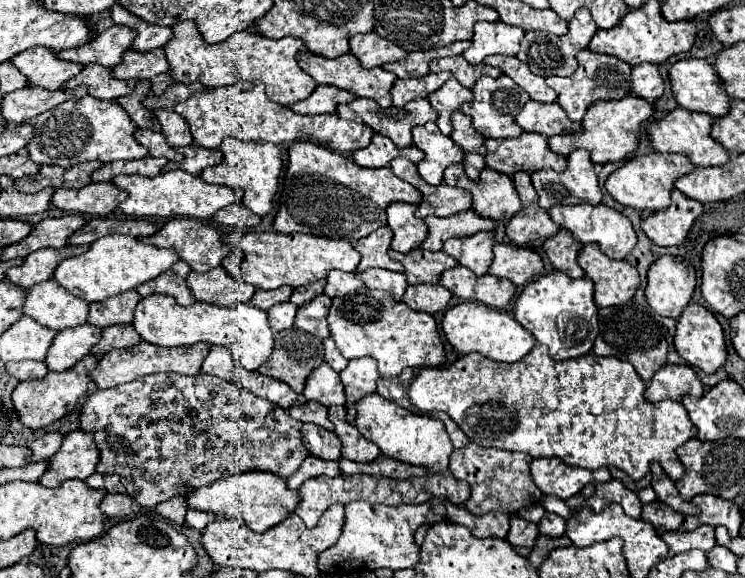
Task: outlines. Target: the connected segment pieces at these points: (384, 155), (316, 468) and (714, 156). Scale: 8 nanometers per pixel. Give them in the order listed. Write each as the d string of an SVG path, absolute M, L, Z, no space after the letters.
M375 134L371 138L371 144L367 148L361 148L361 150L357 150L353 154L353 160L359 166L363 166L363 168L383 168L383 166L389 166L389 162L393 158L399 158L399 156L405 156L407 160L411 160L411 162L417 164L417 162L421 162L423 152L417 146L397 148L391 138Z
M309 456L299 466L299 470L287 478L287 488L289 490L297 490L305 480L315 478L315 476L321 476L321 474L325 474L325 476L339 476L341 470L337 468L337 462L321 460L317 456Z
M675 108L671 110L667 116L663 116L661 120L655 120L647 126L647 136L651 140L651 146L655 152L669 152L669 154L683 154L689 158L689 162L693 166L721 166L725 164L725 160L729 158L729 152L725 148L721 148L721 144L717 144L709 132L713 126L713 118L705 116L701 112L689 112L685 108Z

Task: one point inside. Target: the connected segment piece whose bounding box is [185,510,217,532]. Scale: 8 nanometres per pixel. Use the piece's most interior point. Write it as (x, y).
(198, 520)

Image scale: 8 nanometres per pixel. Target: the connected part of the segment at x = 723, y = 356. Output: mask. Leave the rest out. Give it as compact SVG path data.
M695 302L685 306L685 312L677 318L673 346L675 346L675 352L683 360L687 360L691 366L703 370L705 374L715 374L727 360L727 348L725 348L725 336L723 336L721 324L717 322L717 318L713 316L711 310L707 310L705 306L699 306Z

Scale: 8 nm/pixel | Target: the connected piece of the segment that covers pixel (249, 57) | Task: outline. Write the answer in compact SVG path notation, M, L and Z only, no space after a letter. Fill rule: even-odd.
M177 22L173 24L173 38L163 46L163 52L169 62L169 74L175 82L201 82L207 88L229 86L241 80L243 86L249 88L253 82L263 82L271 102L289 106L305 100L315 88L315 80L297 64L297 52L301 48L303 42L293 36L271 40L249 30L235 32L227 40L209 46L193 22Z

